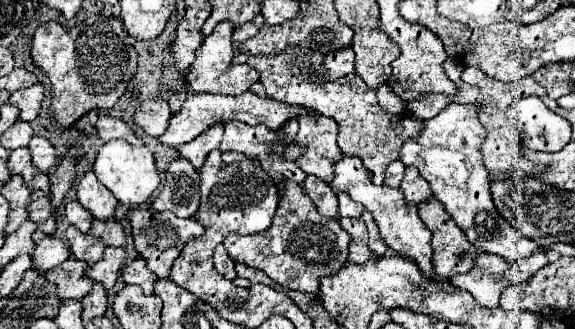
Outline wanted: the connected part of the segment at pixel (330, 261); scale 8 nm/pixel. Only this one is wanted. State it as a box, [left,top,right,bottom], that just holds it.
[223,181,349,295]

